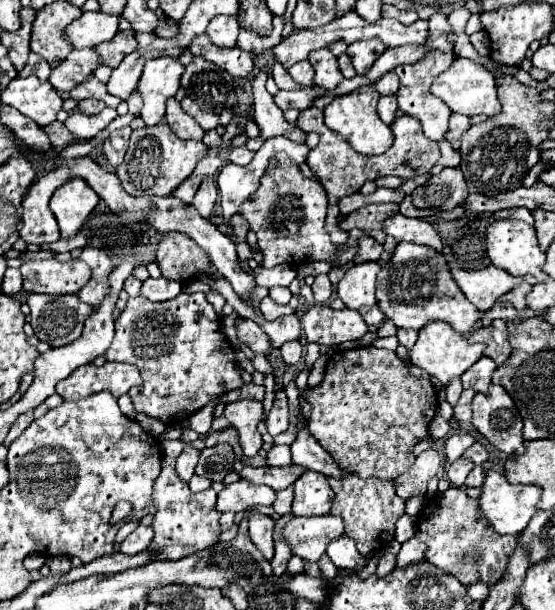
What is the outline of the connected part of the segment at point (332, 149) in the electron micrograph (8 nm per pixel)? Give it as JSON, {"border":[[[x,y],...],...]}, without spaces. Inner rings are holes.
{"border":[[[311,106],[309,110],[299,112],[297,126],[303,132],[317,132],[319,138],[321,138],[319,146],[309,152],[305,164],[319,178],[319,182],[323,184],[323,188],[327,192],[327,198],[329,198],[329,208],[327,208],[327,224],[329,226],[327,228],[329,228],[329,232],[337,230],[337,222],[339,222],[339,216],[341,216],[339,200],[343,196],[359,192],[361,186],[367,180],[375,180],[379,176],[399,176],[403,180],[409,180],[409,178],[415,178],[419,174],[429,172],[437,164],[437,160],[439,160],[439,144],[429,140],[429,138],[425,138],[419,120],[413,118],[413,116],[399,116],[395,120],[395,124],[391,126],[395,142],[393,142],[393,146],[385,154],[379,154],[379,156],[357,154],[349,146],[349,142],[345,142],[345,138],[341,138],[341,134],[333,134],[333,130],[329,130],[325,126],[323,110],[319,110],[315,106]]]}

